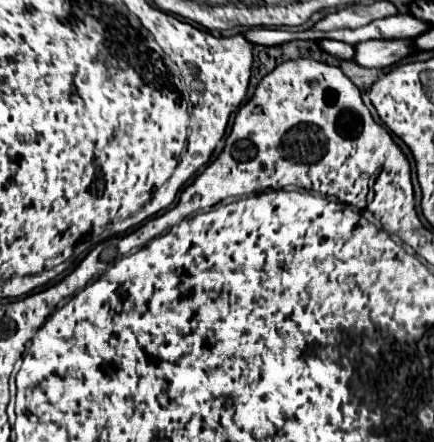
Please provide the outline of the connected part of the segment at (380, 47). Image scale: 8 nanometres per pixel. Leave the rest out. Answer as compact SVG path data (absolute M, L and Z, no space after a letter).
M411 39L401 41L365 41L355 45L355 63L361 67L389 67L415 51Z

